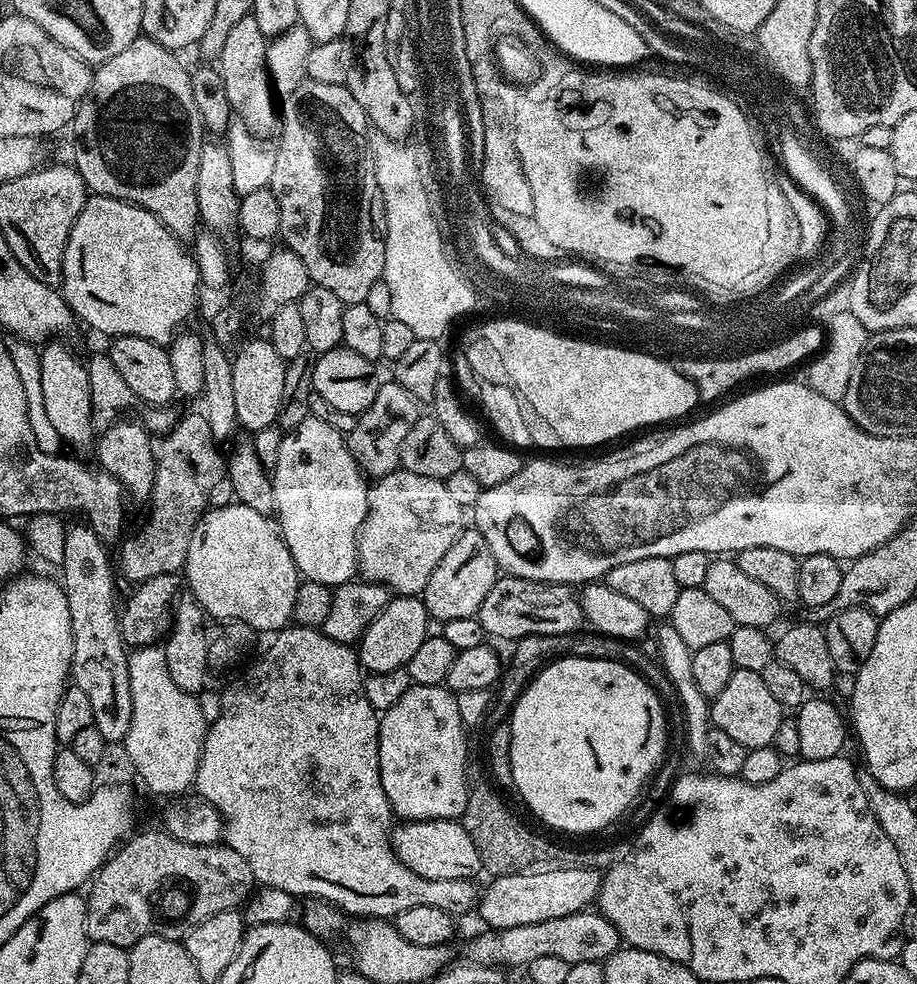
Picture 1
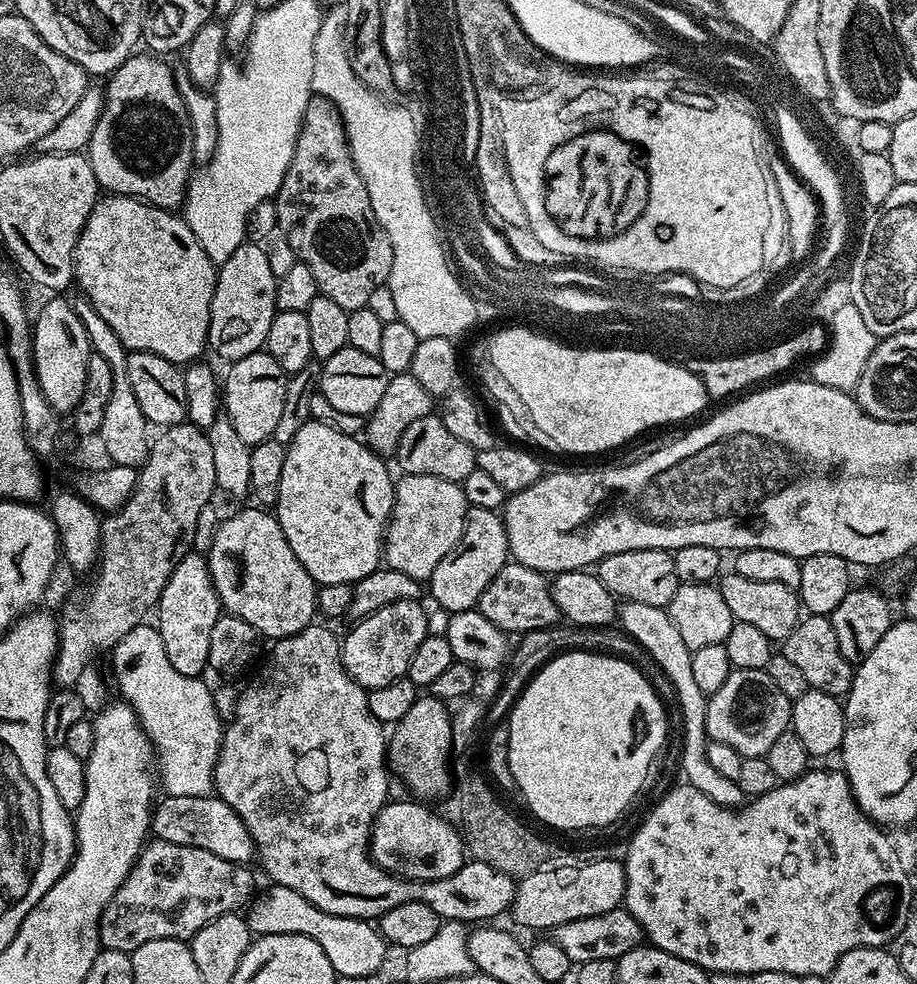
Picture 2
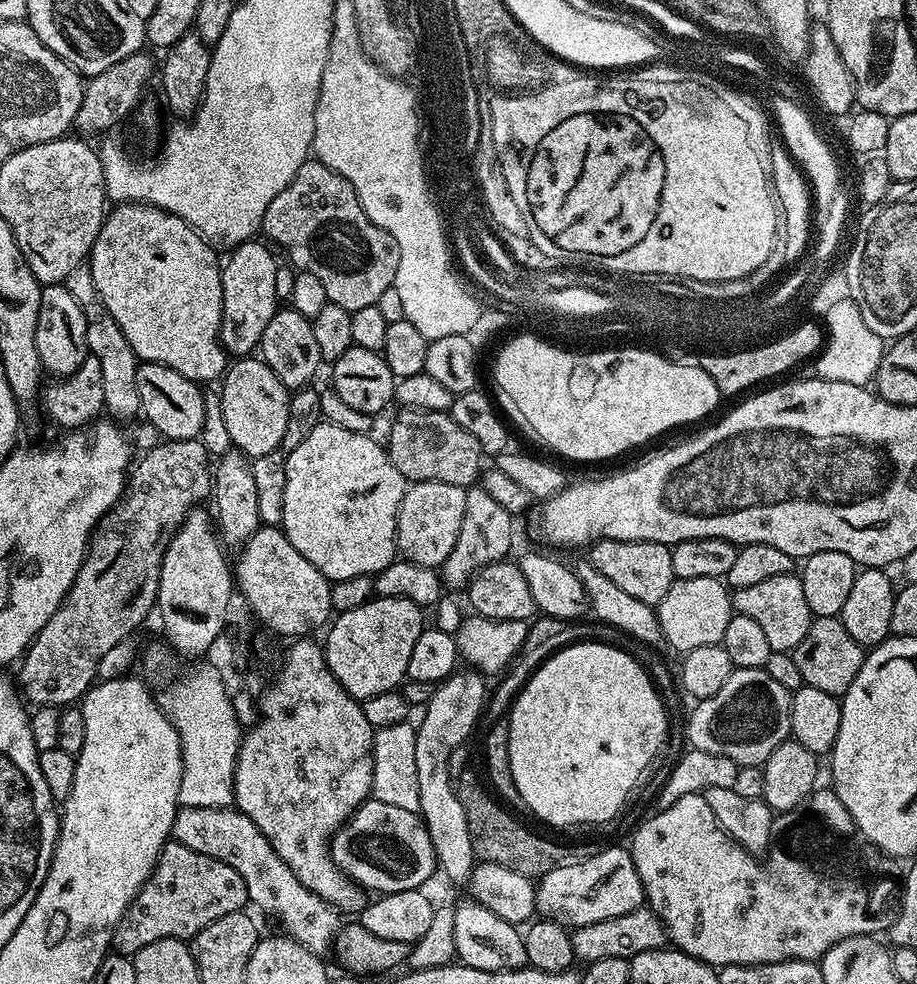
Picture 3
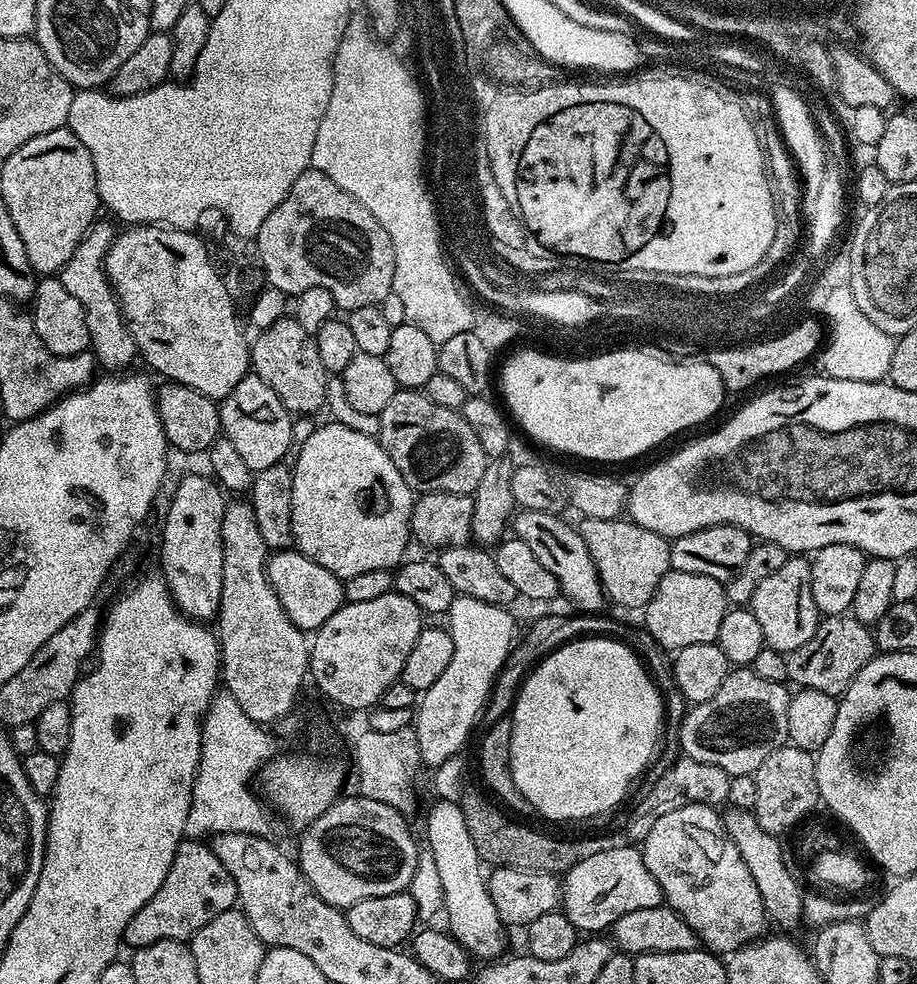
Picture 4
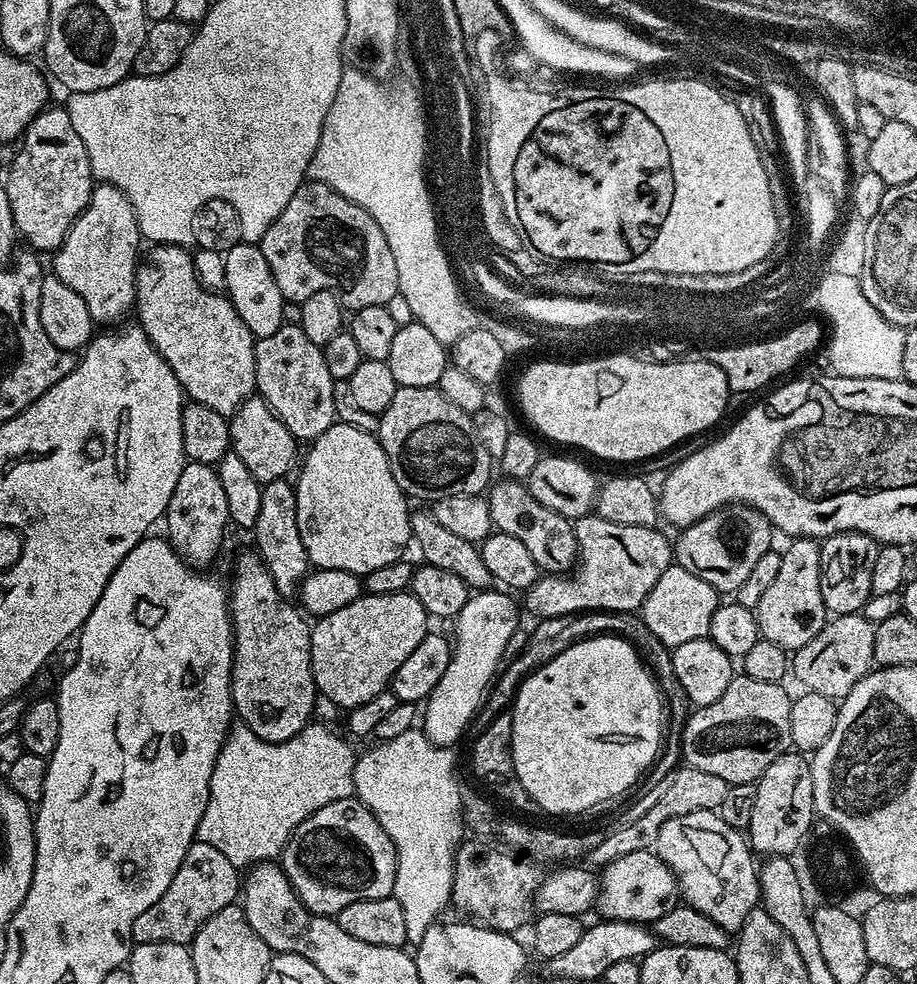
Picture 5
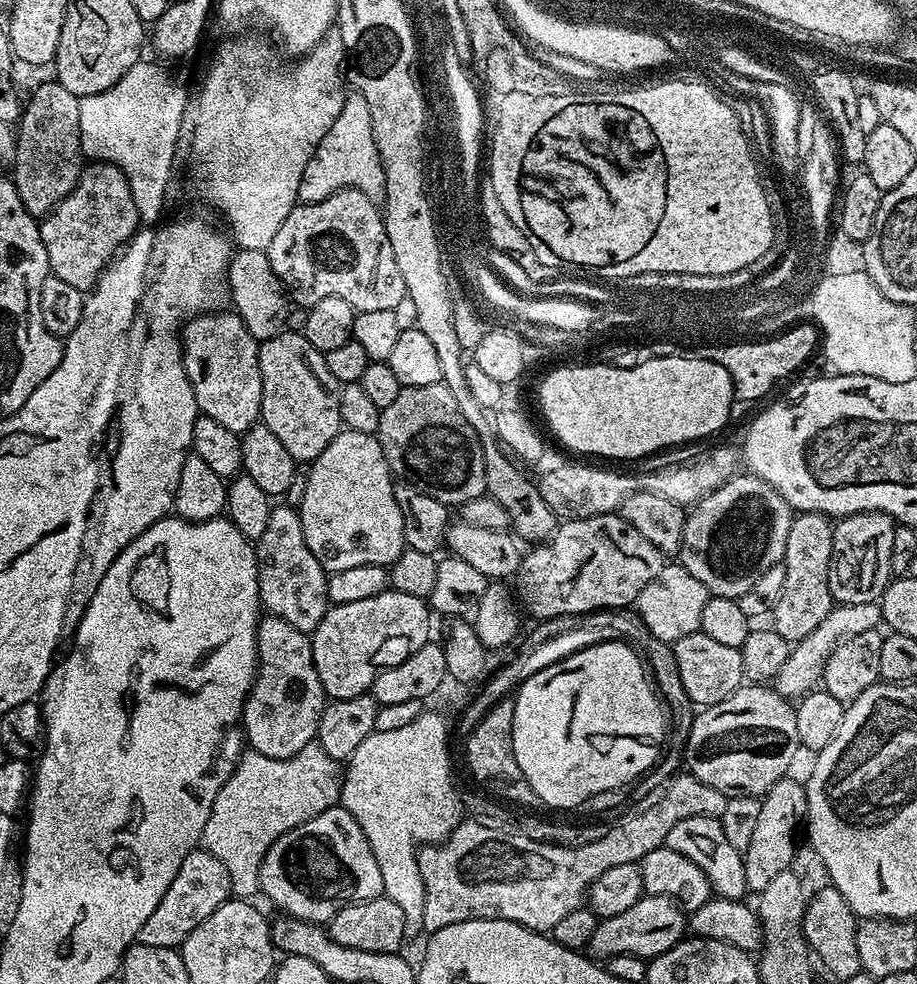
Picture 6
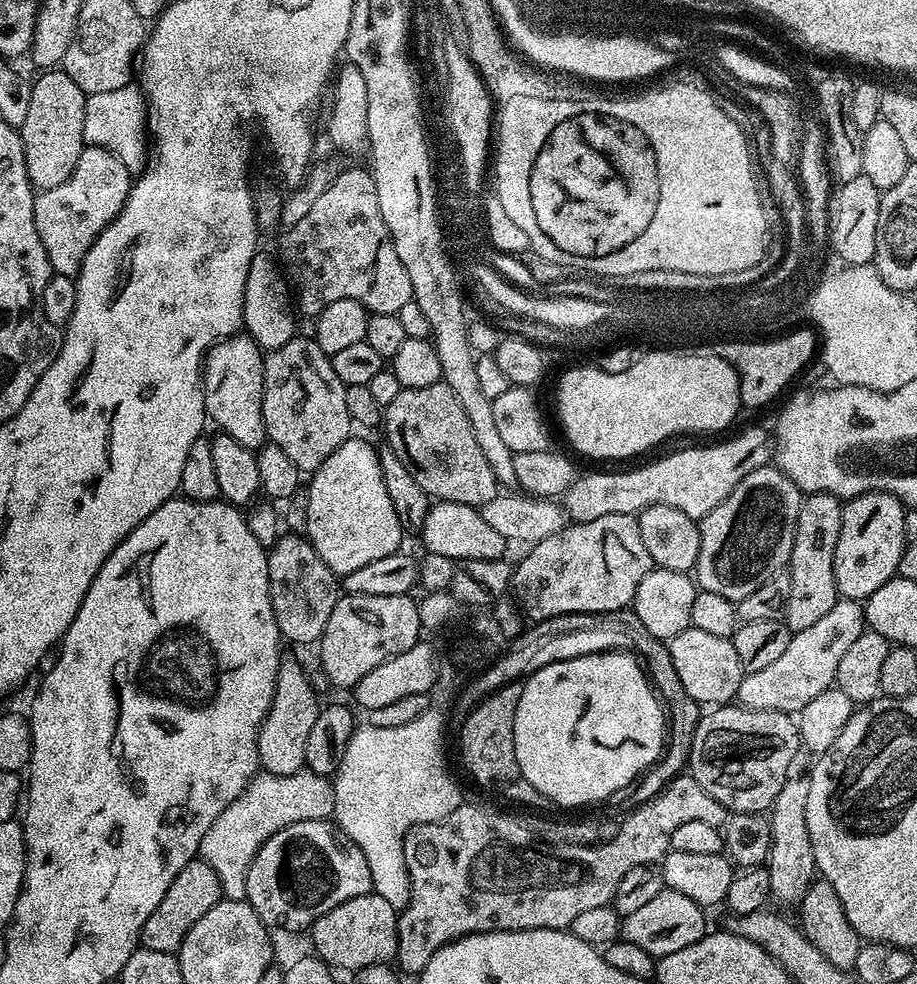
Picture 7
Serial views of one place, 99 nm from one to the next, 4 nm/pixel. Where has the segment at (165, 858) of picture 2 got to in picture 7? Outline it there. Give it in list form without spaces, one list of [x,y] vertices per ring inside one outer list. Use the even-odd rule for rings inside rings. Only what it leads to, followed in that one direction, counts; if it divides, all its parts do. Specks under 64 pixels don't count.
[[[199,858],[186,862],[186,866],[178,870],[178,878],[170,882],[170,890],[166,890],[162,902],[158,902],[154,914],[146,918],[146,926],[142,926],[140,935],[141,945],[150,950],[179,953],[186,934],[190,934],[190,926],[194,926],[194,922],[198,922],[198,918],[202,918],[202,914],[206,914],[206,910],[213,908],[221,898],[220,883],[214,866]]]

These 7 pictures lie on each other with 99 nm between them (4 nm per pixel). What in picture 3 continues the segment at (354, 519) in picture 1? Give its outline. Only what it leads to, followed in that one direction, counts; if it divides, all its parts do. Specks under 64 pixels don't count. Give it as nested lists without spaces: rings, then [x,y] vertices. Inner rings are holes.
[[[321,422],[286,456],[282,531],[286,538],[290,538],[294,550],[298,550],[306,562],[318,566],[318,570],[330,582],[359,576],[375,577],[398,556],[396,515],[404,497],[406,481],[387,451],[381,445],[379,448],[372,438],[363,432],[342,430],[342,426]]]

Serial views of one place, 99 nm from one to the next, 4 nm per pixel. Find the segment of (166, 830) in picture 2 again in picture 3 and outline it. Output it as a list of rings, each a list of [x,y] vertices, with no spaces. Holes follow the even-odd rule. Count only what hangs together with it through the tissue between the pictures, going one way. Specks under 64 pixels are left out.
[[[181,807],[174,818],[171,839],[182,846],[190,846],[190,850],[198,850],[198,854],[210,854],[210,858],[218,858],[218,862],[226,862],[226,866],[238,870],[242,882],[246,882],[251,907],[261,908],[266,915],[273,916],[284,927],[281,928],[283,935],[321,958],[333,951],[336,933],[342,928],[341,913],[298,882],[294,870],[278,858],[266,834],[262,834],[244,812],[235,807]]]

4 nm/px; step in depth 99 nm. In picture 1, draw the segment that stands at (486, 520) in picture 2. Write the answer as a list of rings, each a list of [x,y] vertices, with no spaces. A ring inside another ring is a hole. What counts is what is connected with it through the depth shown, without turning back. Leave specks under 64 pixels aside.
[[[465,530],[460,537],[446,550],[442,562],[434,566],[434,574],[430,574],[430,582],[426,582],[422,599],[429,617],[439,622],[452,619],[475,617],[482,606],[482,598],[490,594],[490,586],[498,579],[498,569],[494,562],[494,554],[490,554],[490,546],[486,546],[486,538],[475,530]]]

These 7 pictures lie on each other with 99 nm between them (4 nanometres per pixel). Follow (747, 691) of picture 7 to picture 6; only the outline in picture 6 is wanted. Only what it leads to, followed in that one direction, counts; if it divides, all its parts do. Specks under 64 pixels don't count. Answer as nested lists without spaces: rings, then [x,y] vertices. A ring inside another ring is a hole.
[[[878,602],[835,605],[813,633],[793,645],[790,658],[786,660],[786,665],[782,666],[782,670],[775,678],[776,691],[785,698],[799,698],[811,691],[823,675],[824,659],[836,648],[837,643],[854,634],[875,631],[882,623]]]

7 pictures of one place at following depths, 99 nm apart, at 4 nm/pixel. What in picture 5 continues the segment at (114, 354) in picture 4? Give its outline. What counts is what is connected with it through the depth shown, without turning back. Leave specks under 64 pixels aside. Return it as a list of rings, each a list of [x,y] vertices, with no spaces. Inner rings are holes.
[[[97,183],[92,189],[92,197],[87,206],[78,214],[78,218],[70,226],[66,238],[51,257],[51,275],[58,277],[74,294],[82,294],[82,302],[86,302],[86,310],[90,310],[90,318],[97,325],[116,326],[125,319],[127,312],[133,311],[136,302],[136,269],[138,256],[136,251],[142,245],[138,218],[134,214],[134,206],[130,206],[130,198],[118,190],[118,186]]]

